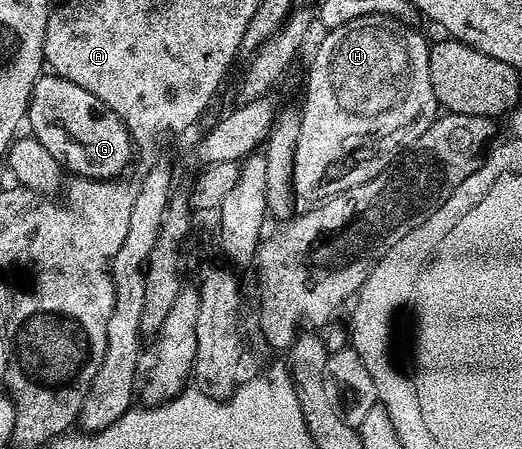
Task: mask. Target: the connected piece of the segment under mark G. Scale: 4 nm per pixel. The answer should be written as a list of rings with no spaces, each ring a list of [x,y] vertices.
[[[49,72],[38,78],[33,86],[33,91],[29,97],[29,113],[27,115],[27,126],[30,126],[32,137],[39,140],[39,144],[43,144],[43,148],[47,148],[47,152],[51,152],[54,160],[61,163],[66,171],[70,170],[70,175],[78,178],[96,178],[98,180],[117,180],[122,177],[121,174],[129,166],[129,161],[135,155],[135,147],[133,145],[133,137],[129,135],[129,129],[123,124],[121,117],[116,114],[111,108],[107,108],[107,104],[103,104],[103,100],[99,100],[95,96],[91,96],[91,92],[87,92],[87,88],[79,88],[79,84],[71,84],[71,80],[66,78],[58,78],[56,74]]]

